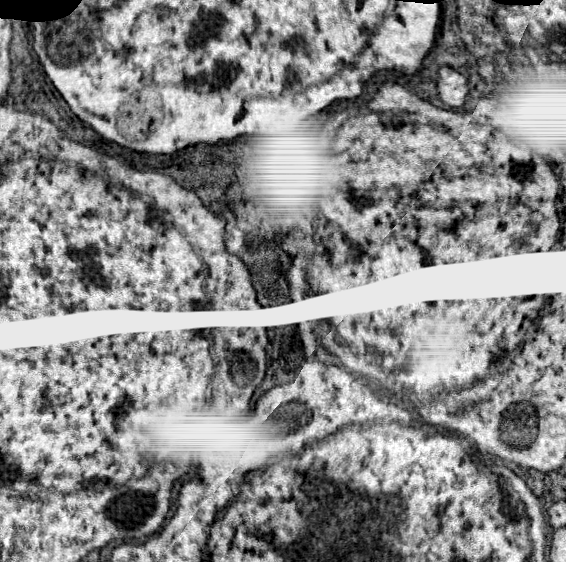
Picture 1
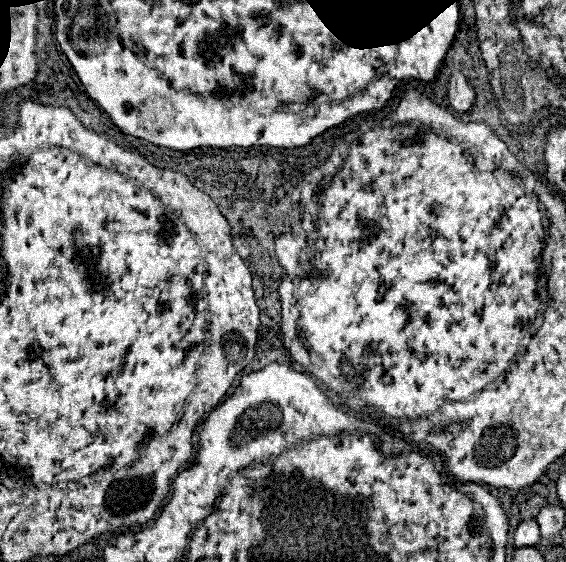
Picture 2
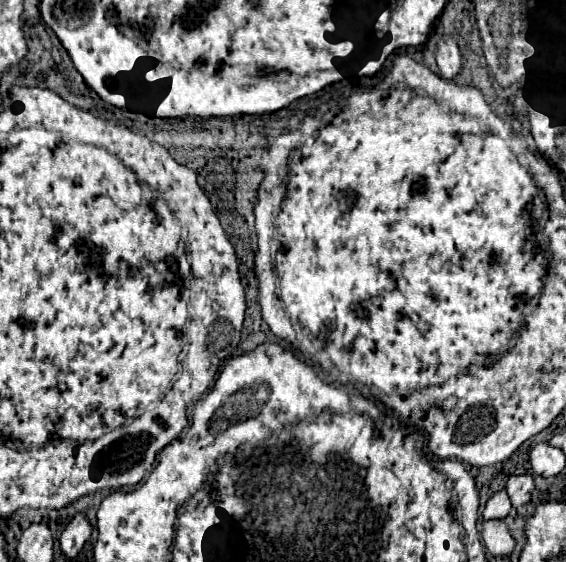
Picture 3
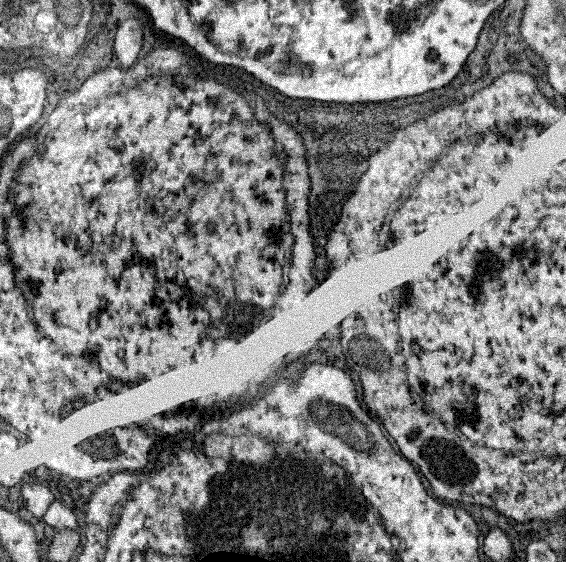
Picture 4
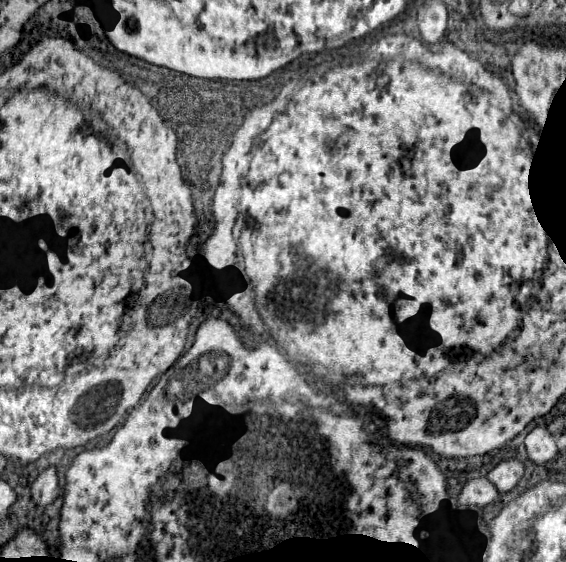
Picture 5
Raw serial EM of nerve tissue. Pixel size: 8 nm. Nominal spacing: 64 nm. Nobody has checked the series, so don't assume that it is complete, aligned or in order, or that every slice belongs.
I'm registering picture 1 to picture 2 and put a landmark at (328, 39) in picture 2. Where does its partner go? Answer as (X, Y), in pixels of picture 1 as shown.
(297, 26)

